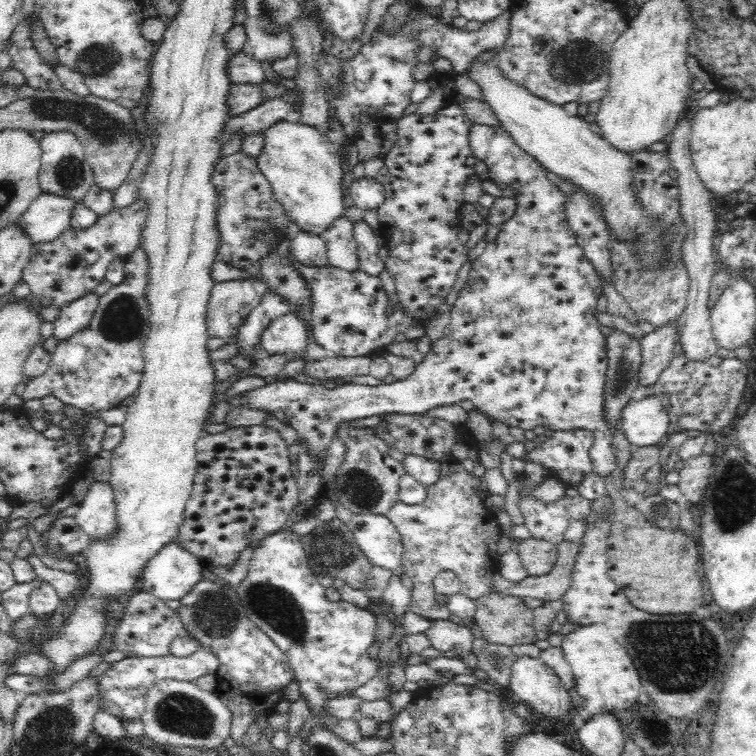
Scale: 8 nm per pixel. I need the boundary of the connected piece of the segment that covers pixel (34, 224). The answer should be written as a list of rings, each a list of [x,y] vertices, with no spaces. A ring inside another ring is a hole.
[[[42,193],[14,223],[33,245],[50,242],[70,227],[74,203],[69,198]]]

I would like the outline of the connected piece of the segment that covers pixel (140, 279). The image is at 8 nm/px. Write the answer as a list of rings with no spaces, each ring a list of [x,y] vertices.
[[[139,245],[126,258],[125,275],[121,283],[98,297],[98,304],[86,328],[68,340],[59,341],[51,354],[48,370],[41,377],[30,379],[21,394],[23,402],[42,400],[51,395],[66,406],[89,412],[110,410],[138,392],[144,371],[144,340],[150,328],[148,303],[148,272],[150,260],[144,245]]]

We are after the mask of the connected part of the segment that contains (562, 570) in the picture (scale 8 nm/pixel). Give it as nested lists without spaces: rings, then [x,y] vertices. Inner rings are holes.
[[[562,540],[556,545],[557,559],[554,568],[540,577],[527,576],[517,583],[510,583],[500,577],[496,572],[494,586],[502,595],[514,597],[529,596],[543,602],[557,601],[569,588],[569,576],[574,566],[576,553],[579,549],[578,543],[570,543]]]

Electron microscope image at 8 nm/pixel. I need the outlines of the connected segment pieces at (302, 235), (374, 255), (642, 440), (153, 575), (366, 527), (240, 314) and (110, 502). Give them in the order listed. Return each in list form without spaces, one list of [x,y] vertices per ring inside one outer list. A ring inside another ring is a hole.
[[[299,230],[290,242],[290,259],[305,266],[328,266],[326,245],[319,235]]]
[[[364,219],[353,222],[353,237],[357,244],[360,271],[378,276],[385,268],[383,242],[377,231]]]
[[[656,396],[630,400],[621,412],[622,432],[633,448],[656,445],[669,429],[669,414]]]
[[[167,542],[143,568],[143,591],[151,592],[163,602],[180,600],[202,578],[203,568],[198,557],[180,543]]]
[[[353,515],[347,528],[373,565],[391,571],[400,566],[403,555],[401,535],[386,515]]]
[[[256,279],[214,283],[204,319],[208,338],[233,338],[247,314],[258,306],[266,289]]]
[[[109,483],[93,484],[84,501],[78,505],[75,522],[91,540],[106,542],[118,530],[116,502]]]

